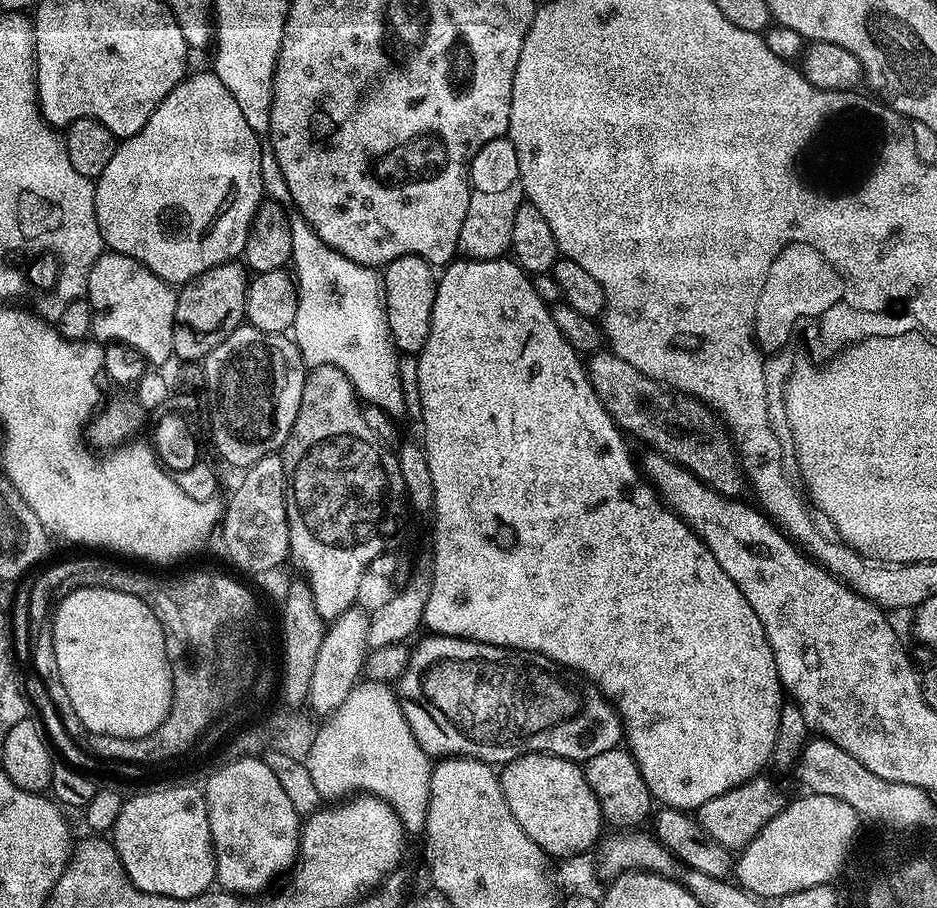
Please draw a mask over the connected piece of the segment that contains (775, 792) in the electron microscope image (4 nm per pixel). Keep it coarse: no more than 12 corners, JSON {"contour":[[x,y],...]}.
{"contour":[[757,774],[710,798],[698,819],[726,849],[745,848],[786,795]]}

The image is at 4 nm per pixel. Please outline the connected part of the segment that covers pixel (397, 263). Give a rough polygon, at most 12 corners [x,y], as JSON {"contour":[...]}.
{"contour":[[421,256],[383,265],[384,309],[397,352],[430,334],[437,279]]}

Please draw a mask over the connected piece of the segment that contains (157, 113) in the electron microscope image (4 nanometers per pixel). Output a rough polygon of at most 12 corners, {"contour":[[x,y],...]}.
{"contour":[[185,75],[95,177],[105,245],[183,286],[243,257],[261,137]]}

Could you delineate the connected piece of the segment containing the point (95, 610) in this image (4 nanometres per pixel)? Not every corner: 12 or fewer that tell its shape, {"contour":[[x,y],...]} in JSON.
{"contour":[[76,586],[50,616],[79,726],[142,738],[172,705],[164,631]]}

